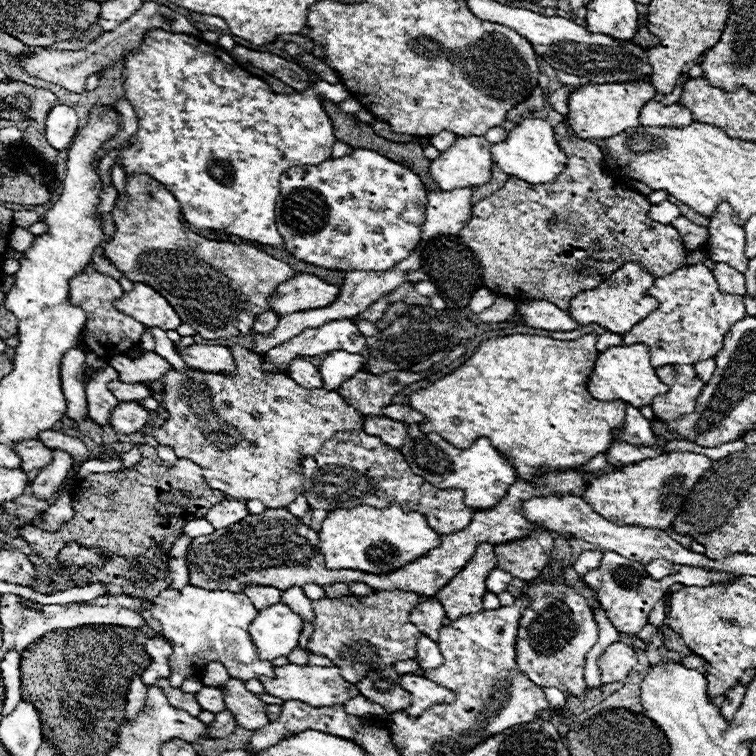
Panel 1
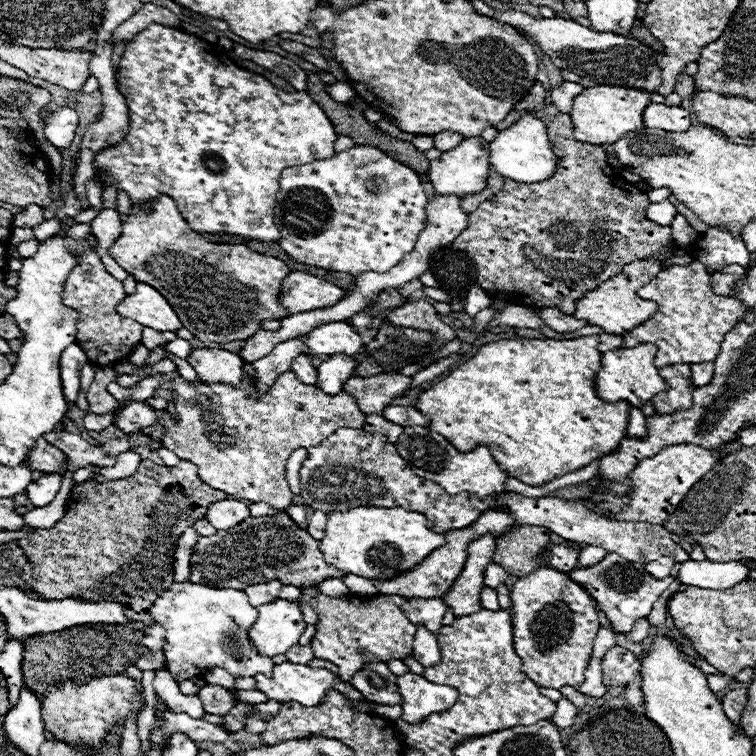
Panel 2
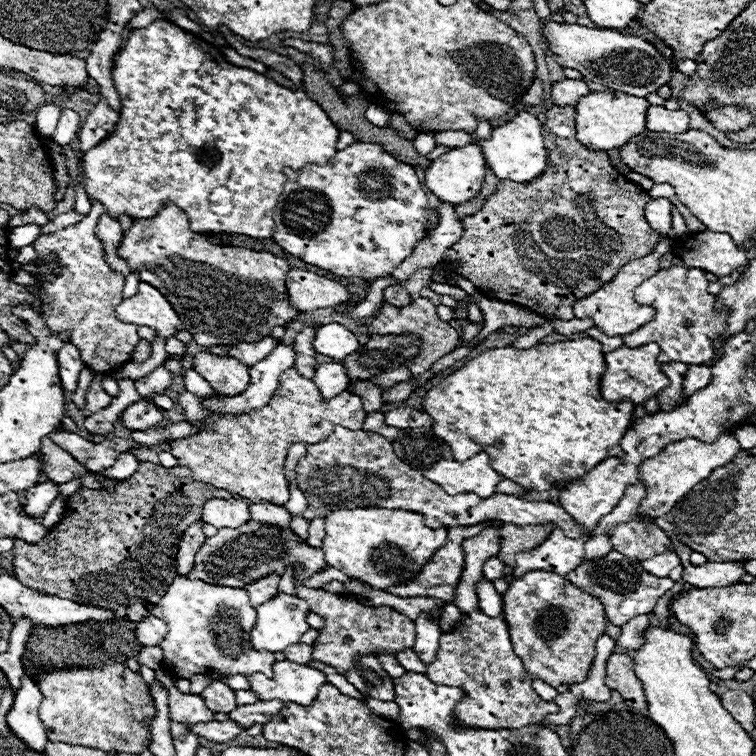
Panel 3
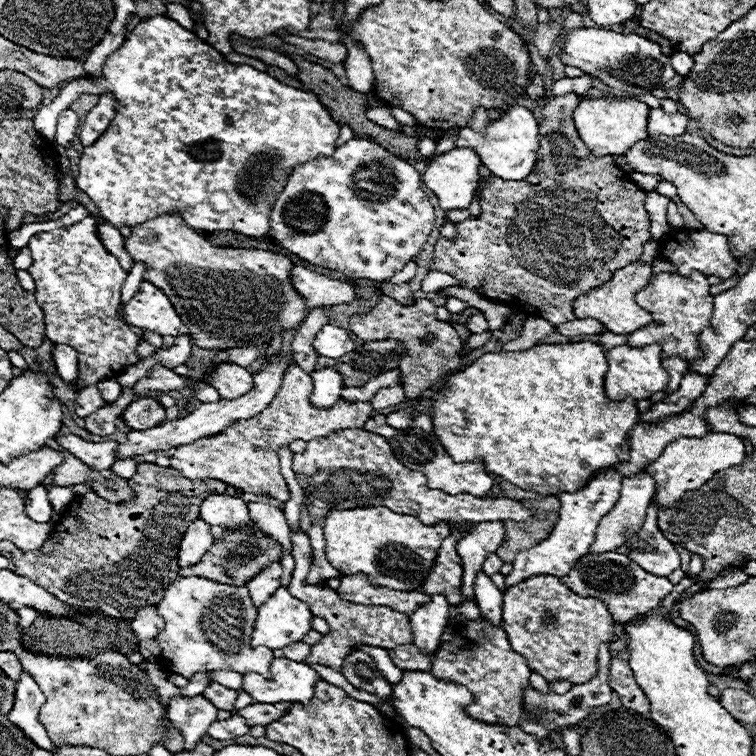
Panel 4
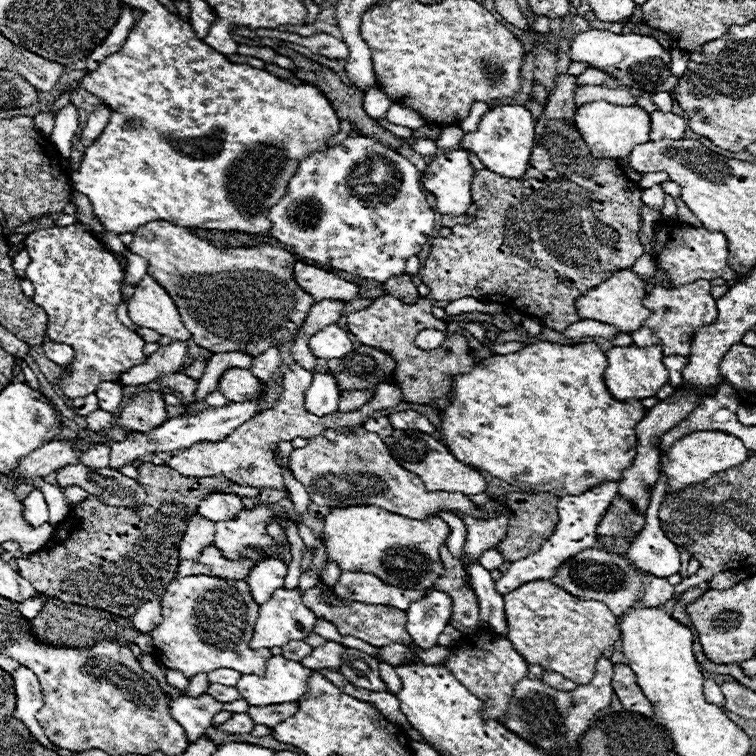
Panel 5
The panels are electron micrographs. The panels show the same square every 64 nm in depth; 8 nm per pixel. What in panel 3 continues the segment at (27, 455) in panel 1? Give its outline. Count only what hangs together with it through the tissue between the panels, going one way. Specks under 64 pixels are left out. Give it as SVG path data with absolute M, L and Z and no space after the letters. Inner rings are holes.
M50 438L42 440L42 446L40 446L40 452L38 452L44 460L44 466L42 466L42 472L58 482L58 484L64 484L64 482L70 482L74 476L86 476L90 474L90 470L86 470L82 464L78 464L68 452L64 452L58 444L54 444Z

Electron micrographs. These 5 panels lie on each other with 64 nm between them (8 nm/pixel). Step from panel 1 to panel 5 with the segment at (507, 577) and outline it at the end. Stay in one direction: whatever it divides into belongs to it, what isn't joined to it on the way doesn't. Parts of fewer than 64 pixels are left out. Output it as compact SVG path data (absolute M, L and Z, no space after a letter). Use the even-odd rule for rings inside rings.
M488 550L488 552L482 552L482 558L480 558L480 566L484 566L488 572L490 570L496 570L504 564L504 558L500 556L500 552L496 550Z

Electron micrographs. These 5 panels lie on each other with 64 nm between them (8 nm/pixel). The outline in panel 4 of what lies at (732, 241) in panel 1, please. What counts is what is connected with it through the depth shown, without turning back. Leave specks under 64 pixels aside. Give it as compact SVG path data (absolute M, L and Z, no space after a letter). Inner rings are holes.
M682 230L682 232L670 232L666 240L662 240L662 256L666 256L670 262L676 264L676 270L684 276L692 272L702 272L704 276L712 274L718 278L730 278L736 274L736 268L740 266L740 260L732 254L728 236L724 234L712 234L708 230Z

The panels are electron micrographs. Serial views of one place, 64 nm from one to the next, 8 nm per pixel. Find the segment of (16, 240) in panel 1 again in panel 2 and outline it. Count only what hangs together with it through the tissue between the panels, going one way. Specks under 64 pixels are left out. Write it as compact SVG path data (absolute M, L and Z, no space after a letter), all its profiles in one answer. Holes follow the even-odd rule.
M34 238L34 240L26 240L26 242L16 244L16 250L18 250L20 258L28 258L28 256L32 256L32 254L36 252L36 248L38 248L38 240L36 240L36 238Z

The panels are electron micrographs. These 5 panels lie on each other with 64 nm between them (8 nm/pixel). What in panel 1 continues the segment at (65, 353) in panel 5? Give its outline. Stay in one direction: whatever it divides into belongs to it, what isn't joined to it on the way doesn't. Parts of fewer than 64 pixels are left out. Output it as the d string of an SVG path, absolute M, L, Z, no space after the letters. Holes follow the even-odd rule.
M76 346L64 354L62 368L60 368L60 378L62 378L62 392L66 398L66 416L72 418L74 422L84 422L86 420L86 390L84 390L84 374L82 374L82 364L86 360L86 354Z

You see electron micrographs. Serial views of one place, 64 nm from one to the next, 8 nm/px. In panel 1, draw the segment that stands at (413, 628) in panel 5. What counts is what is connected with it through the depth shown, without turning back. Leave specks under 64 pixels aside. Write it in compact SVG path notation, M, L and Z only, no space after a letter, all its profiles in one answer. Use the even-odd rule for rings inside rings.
M422 636L416 644L418 652L416 652L416 658L420 662L420 668L426 672L426 670L434 670L438 666L444 664L444 658L440 654L440 648L434 640L430 640L428 636Z

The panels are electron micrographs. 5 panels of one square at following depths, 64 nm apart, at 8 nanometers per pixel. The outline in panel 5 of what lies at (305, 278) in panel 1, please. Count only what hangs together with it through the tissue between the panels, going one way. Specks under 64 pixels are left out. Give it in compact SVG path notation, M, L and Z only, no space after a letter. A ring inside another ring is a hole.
M302 262L294 264L294 280L296 284L300 284L300 288L304 288L304 292L308 292L314 302L322 302L322 300L344 300L350 302L358 296L358 286L338 278L332 272L324 272L316 266L308 266Z

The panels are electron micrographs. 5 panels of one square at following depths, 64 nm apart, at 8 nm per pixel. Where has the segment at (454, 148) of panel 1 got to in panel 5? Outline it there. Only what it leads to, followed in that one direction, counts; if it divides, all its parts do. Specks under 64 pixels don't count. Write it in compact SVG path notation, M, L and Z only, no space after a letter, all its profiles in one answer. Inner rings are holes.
M448 150L436 156L422 174L422 184L436 196L438 212L464 214L472 204L470 182L474 168L468 150Z

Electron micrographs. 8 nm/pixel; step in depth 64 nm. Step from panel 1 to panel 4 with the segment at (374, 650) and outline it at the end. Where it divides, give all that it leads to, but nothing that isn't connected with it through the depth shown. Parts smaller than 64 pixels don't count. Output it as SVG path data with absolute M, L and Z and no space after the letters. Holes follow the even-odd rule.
M298 530L291 534L292 555L295 562L294 574L292 574L292 582L290 582L290 592L298 598L304 600L310 606L310 612L314 616L322 616L330 630L328 634L324 634L320 638L318 644L312 646L312 652L306 660L306 664L324 664L330 666L334 670L342 670L346 656L360 644L366 646L382 646L386 650L394 650L396 646L402 644L412 644L414 636L410 630L410 618L404 616L402 612L396 612L388 606L362 606L362 604L354 604L348 600L342 600L334 590L330 588L320 588L320 586L308 586L304 584L305 578L309 572L311 561L308 556L312 554L310 548L309 536L302 530Z

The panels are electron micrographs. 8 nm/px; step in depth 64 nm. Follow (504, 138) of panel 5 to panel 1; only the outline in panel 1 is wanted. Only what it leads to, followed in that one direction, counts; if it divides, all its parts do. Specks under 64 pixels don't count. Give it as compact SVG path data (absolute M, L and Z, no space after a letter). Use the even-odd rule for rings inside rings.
M540 118L522 120L514 130L510 130L510 136L506 142L492 146L492 158L506 174L516 176L528 184L554 182L568 162L566 154L562 152L562 148L558 146L554 138L554 128L546 120L540 120ZM448 130L438 132L436 136L430 136L430 144L432 144L436 150L440 150L440 152L448 150L454 140L456 140L456 134L452 134L452 132L448 132Z

